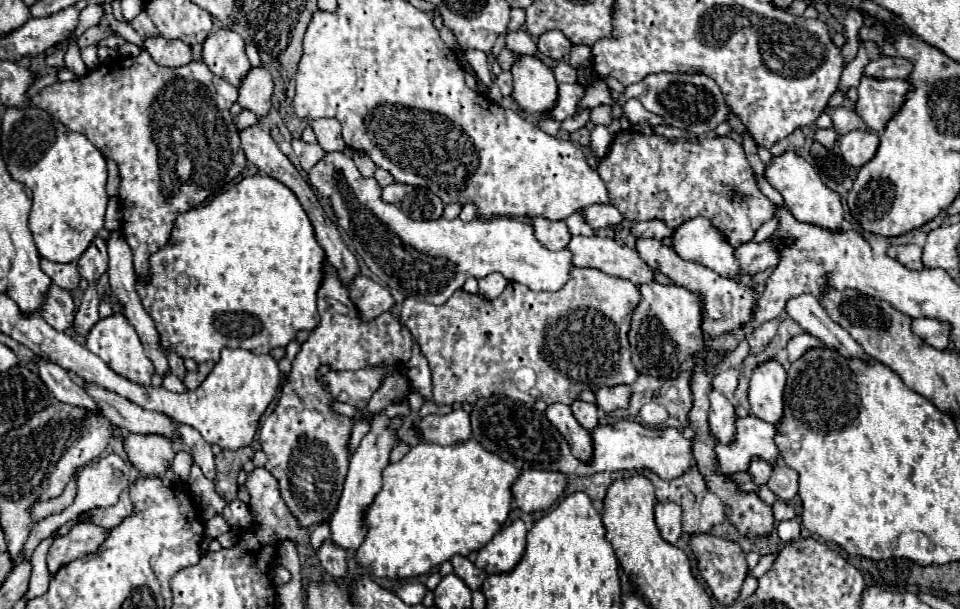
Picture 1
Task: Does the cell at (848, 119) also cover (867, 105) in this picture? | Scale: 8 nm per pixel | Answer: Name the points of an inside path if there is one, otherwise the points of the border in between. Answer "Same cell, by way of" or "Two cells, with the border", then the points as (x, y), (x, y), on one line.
Two cells, with the border (855, 109), (856, 112), (861, 116), (861, 119), (866, 123), (866, 126), (869, 128), (869, 131)

